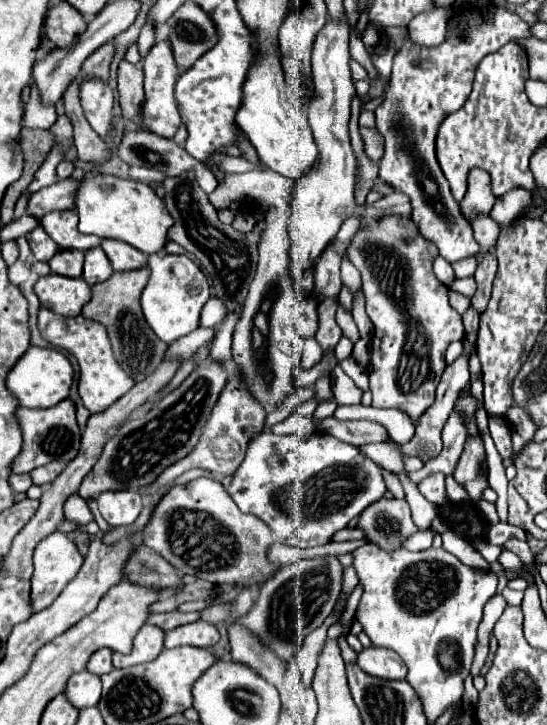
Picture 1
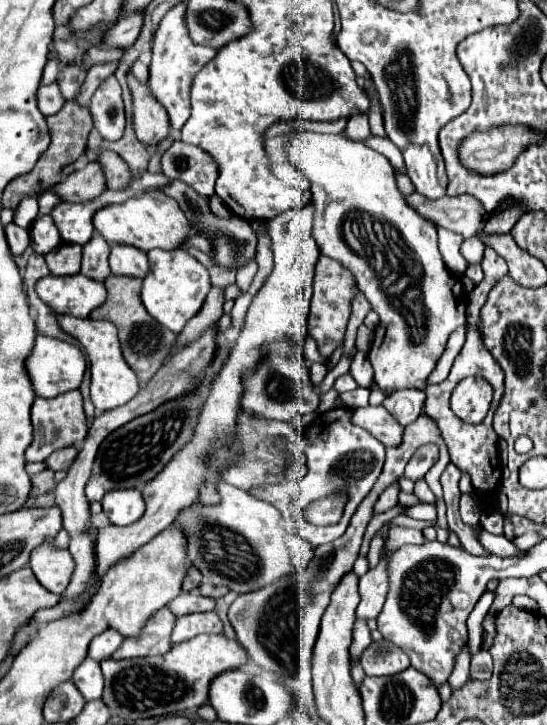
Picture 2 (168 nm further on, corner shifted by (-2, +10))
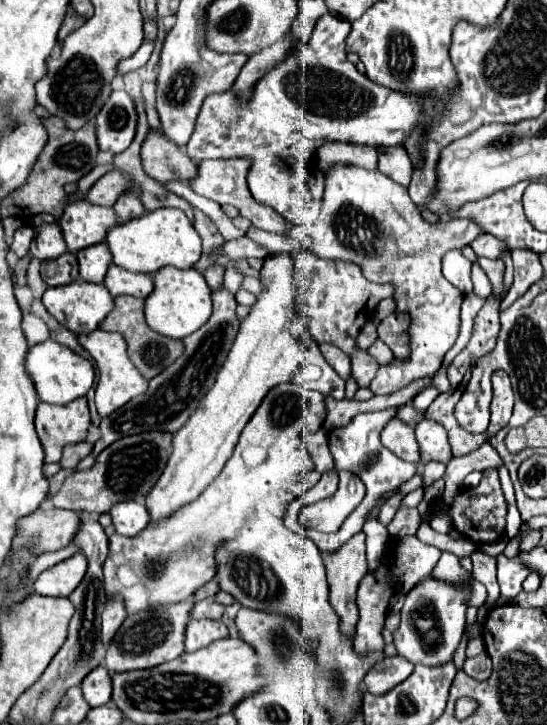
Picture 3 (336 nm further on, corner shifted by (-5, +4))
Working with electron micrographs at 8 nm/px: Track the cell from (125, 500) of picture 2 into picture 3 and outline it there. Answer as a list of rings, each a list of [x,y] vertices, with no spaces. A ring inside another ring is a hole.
[[[125,500],[111,508],[111,518],[115,532],[121,536],[137,536],[149,524],[149,512],[141,502]]]

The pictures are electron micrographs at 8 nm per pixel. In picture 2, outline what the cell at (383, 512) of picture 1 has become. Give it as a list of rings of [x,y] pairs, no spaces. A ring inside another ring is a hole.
[[[418,480],[416,482],[416,488],[414,488],[414,494],[420,498],[420,500],[424,500],[424,502],[436,502],[436,496],[432,494],[432,490],[428,488],[428,484],[424,482],[424,480]]]

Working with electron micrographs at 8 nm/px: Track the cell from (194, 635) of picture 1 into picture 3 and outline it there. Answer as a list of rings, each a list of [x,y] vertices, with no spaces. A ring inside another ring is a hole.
[[[191,620],[185,628],[185,652],[195,652],[225,636],[227,628],[221,620]]]

